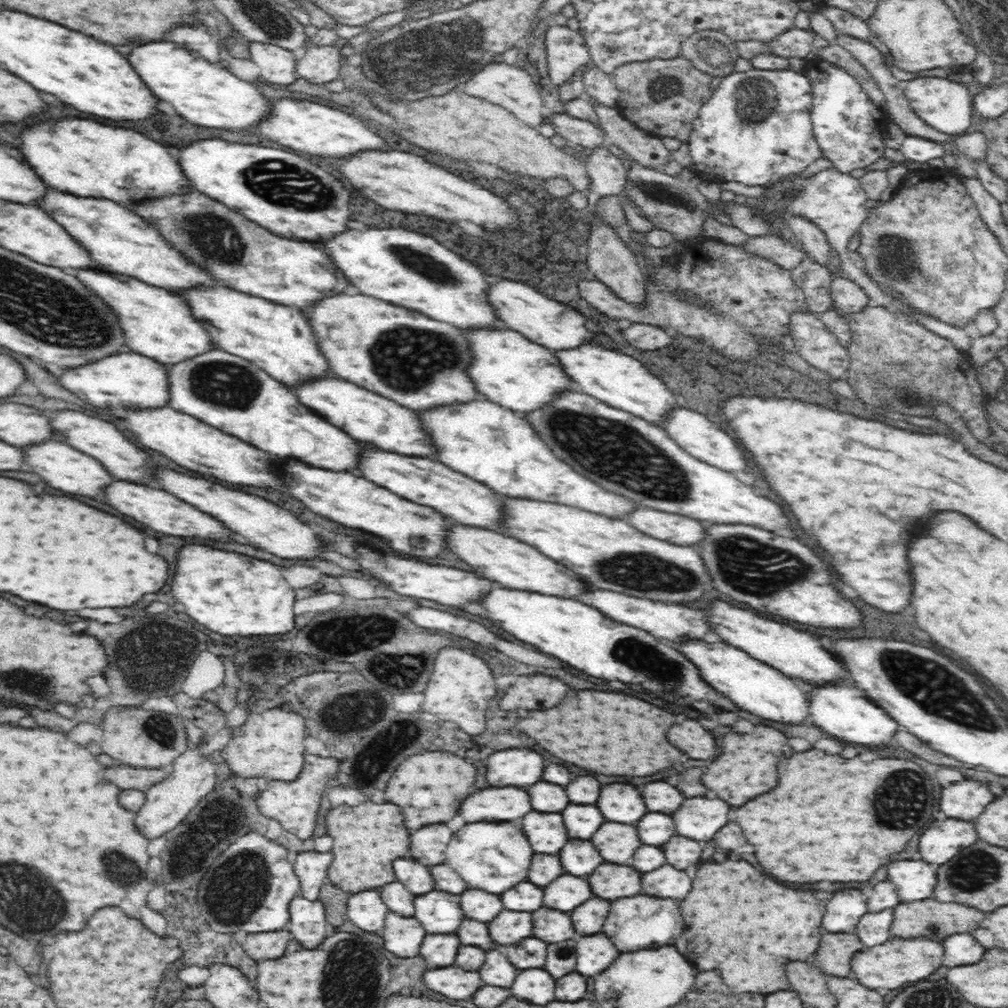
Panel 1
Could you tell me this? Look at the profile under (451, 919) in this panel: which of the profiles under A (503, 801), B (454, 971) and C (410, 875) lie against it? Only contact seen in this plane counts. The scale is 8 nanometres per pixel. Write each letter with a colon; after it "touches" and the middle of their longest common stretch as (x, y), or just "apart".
A: apart
B: apart
C: touches (425, 893)

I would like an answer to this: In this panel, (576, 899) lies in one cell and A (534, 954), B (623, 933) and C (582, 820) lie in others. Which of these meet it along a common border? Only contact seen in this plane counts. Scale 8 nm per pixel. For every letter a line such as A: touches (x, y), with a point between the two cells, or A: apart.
A: apart
B: apart
C: apart

